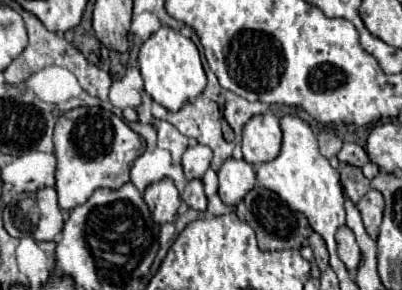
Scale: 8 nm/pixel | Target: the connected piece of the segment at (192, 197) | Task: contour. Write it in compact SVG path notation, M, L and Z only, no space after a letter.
M191 179L191 181L185 183L183 201L185 201L191 209L197 209L197 211L205 211L205 209L207 209L207 197L205 197L205 193L203 193L203 183L201 183L201 179Z

